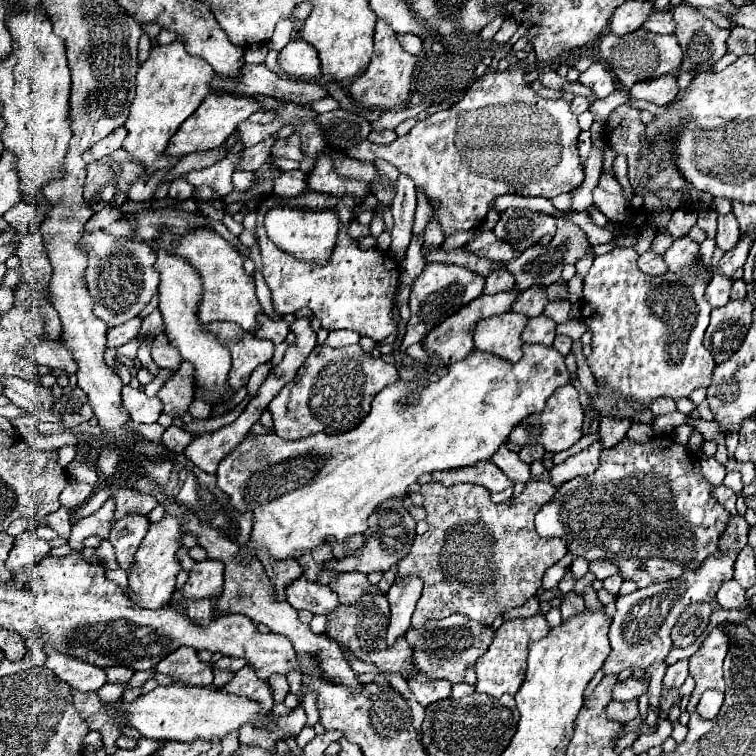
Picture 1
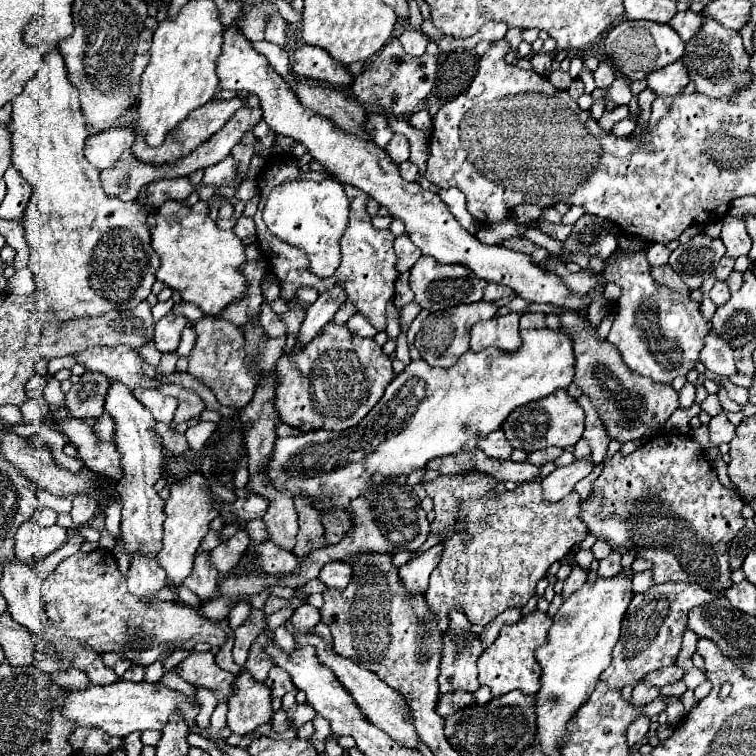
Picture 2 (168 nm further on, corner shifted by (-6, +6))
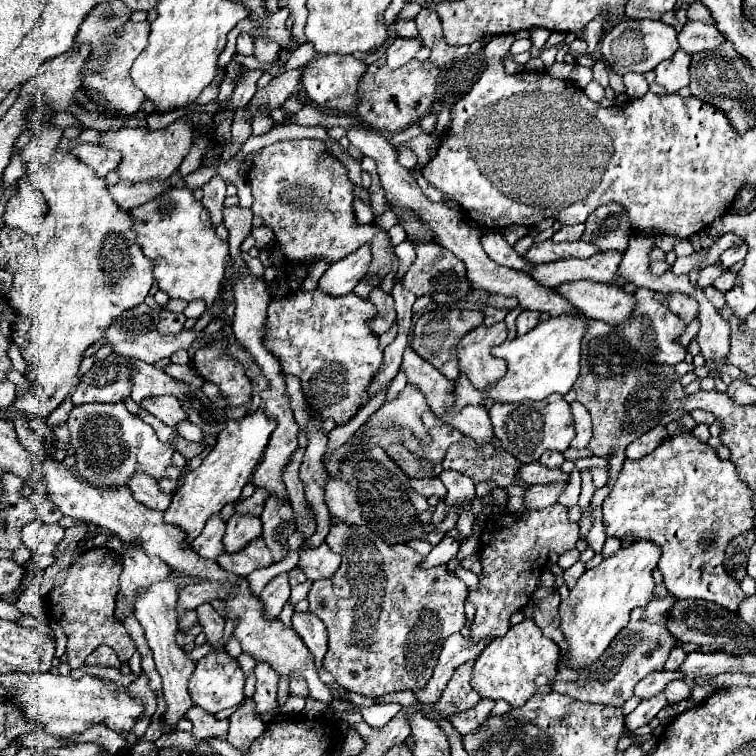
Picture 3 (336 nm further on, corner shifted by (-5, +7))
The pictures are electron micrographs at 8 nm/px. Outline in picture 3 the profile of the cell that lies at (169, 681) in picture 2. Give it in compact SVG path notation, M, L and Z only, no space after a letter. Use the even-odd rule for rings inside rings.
M194 706L186 712L186 718L192 720L194 728L192 728L192 736L196 742L204 740L204 738L212 738L212 736L221 736L227 733L229 728L229 720L220 720L214 718L212 714L204 712L202 708Z

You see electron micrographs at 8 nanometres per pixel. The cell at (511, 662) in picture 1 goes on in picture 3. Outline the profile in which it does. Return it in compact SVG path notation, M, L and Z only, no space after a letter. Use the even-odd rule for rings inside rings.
M522 620L520 624L512 626L502 640L492 640L482 656L474 662L472 688L482 698L506 700L512 706L522 706L532 694L540 692L540 688L534 684L534 678L538 674L544 674L548 678L556 676L558 658L558 646L550 638L546 638L532 620Z

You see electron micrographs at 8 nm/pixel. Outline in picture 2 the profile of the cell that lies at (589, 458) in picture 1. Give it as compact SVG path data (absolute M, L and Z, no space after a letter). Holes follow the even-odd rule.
M577 459L567 467L557 467L553 473L543 477L543 493L547 501L561 501L565 495L569 495L577 481L587 477L595 469L595 463L591 459Z

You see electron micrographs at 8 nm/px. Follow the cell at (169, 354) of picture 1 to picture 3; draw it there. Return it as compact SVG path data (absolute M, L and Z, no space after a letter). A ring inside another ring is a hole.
M170 310L160 312L160 322L158 322L158 332L160 334L178 334L184 328L186 316L184 314L174 314Z

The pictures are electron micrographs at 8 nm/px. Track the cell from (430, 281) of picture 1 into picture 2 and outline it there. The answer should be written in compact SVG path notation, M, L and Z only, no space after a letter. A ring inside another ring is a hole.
M421 255L411 269L411 289L415 293L415 301L429 313L443 311L463 303L475 303L483 299L483 289L487 285L485 279L479 279L469 267L465 265L443 265L433 257Z

